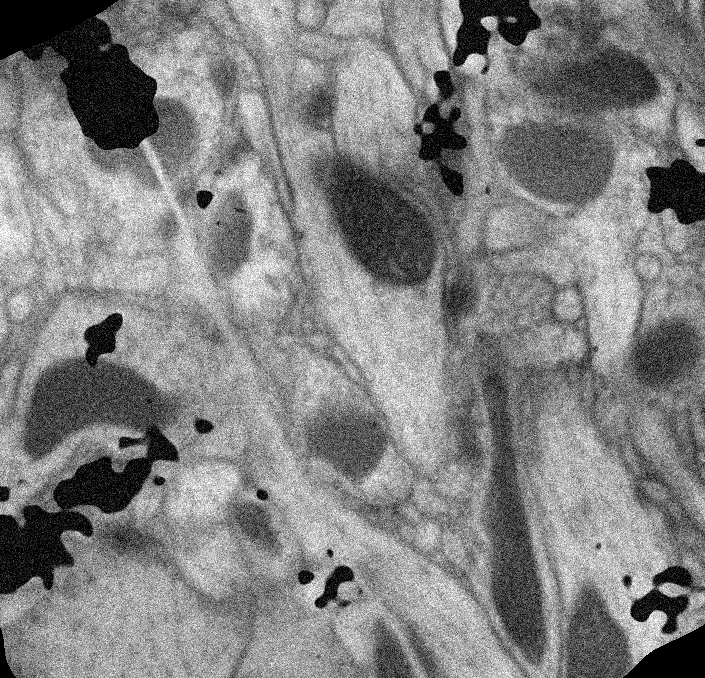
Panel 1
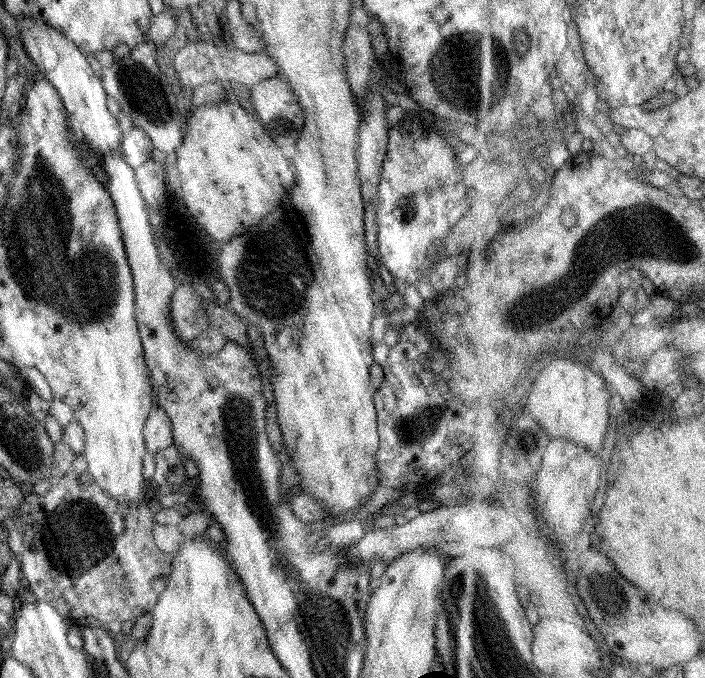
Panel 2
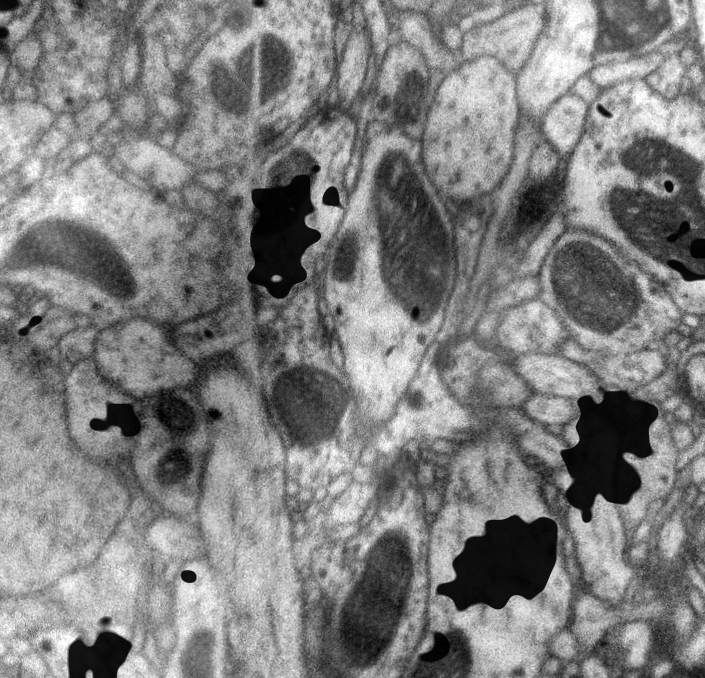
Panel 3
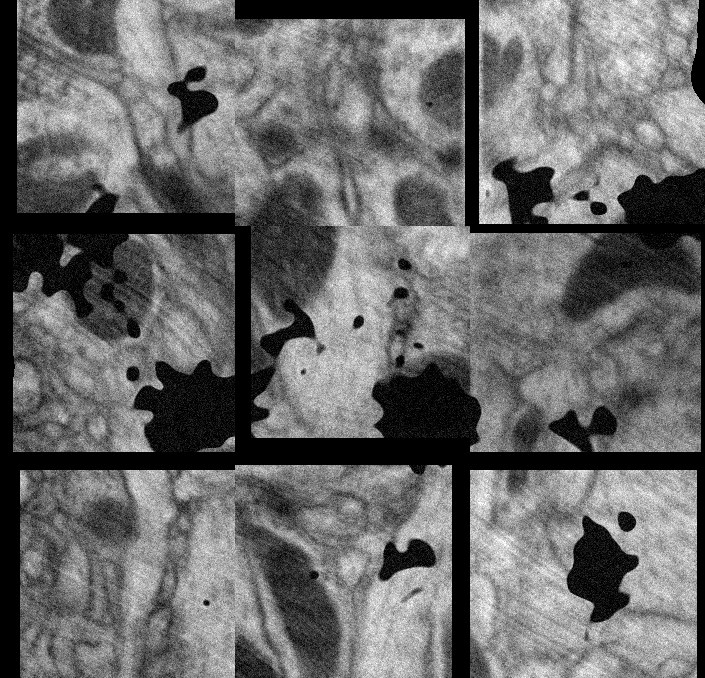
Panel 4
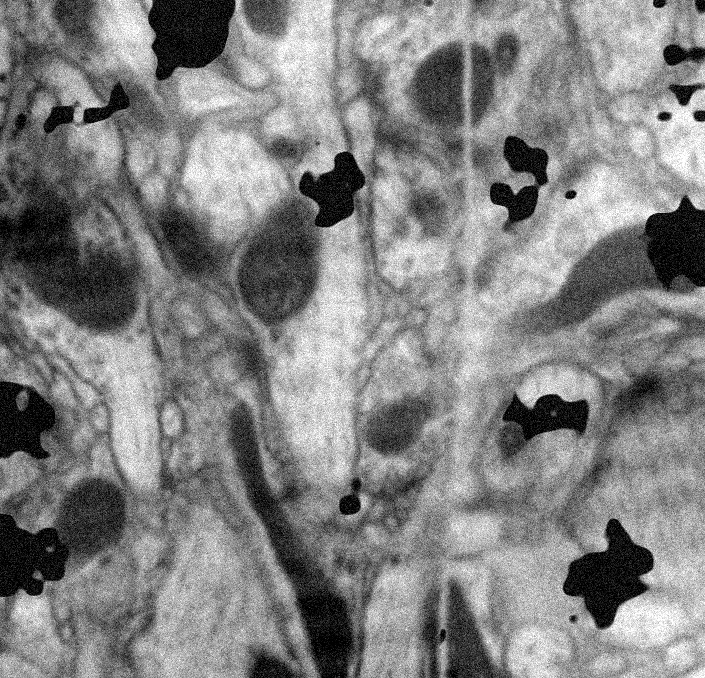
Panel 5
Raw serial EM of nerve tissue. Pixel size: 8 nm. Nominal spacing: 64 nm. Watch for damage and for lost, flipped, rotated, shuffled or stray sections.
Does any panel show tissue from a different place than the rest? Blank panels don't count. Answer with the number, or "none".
none

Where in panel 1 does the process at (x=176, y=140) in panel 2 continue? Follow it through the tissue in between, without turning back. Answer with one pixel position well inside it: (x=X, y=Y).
(x=410, y=10)

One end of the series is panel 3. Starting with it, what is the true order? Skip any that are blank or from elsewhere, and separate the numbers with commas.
3, 4, 1, 5, 2

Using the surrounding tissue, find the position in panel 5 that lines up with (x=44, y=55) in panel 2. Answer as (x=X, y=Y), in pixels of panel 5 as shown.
(x=45, y=72)

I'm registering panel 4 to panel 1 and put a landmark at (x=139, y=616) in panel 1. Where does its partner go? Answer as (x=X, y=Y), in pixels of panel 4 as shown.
(x=642, y=493)

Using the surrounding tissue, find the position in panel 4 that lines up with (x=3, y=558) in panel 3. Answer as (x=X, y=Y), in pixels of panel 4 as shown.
(x=664, y=582)

